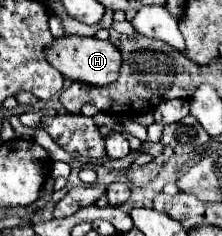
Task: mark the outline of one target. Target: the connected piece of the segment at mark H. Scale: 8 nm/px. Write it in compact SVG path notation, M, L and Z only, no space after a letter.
M64 35L60 39L52 39L52 43L44 49L44 55L50 65L54 65L64 77L70 77L74 81L84 81L90 85L108 85L116 81L118 69L122 63L120 51L110 41L102 41L98 37L92 39L80 39L80 35Z

